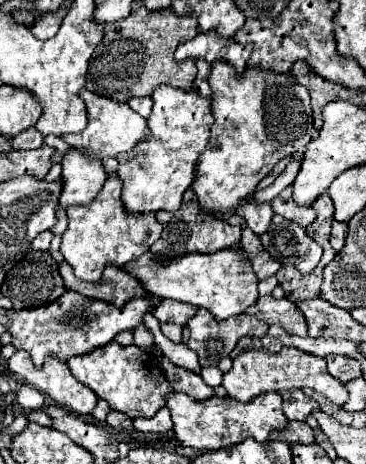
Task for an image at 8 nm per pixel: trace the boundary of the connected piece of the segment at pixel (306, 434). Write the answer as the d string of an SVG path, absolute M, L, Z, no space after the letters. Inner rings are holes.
M290 421L286 425L286 431L280 431L280 433L274 433L270 435L270 439L278 439L278 441L286 441L290 445L294 443L302 443L302 445L310 445L314 443L314 431L308 423L302 423L302 421Z

